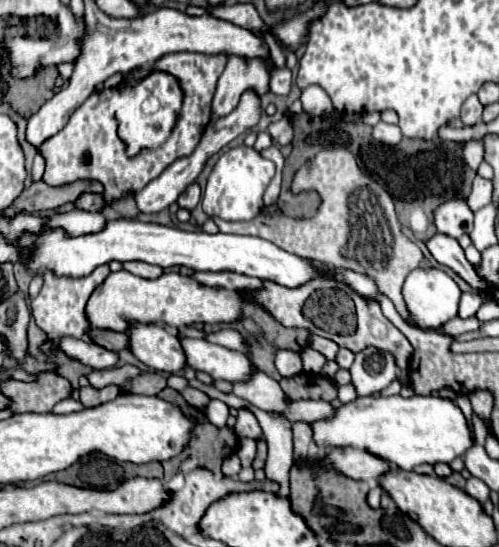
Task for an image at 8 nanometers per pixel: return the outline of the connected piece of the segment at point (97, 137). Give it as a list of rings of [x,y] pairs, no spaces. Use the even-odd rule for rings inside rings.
[[[168,53],[160,57],[152,67],[148,69],[134,69],[126,75],[124,83],[112,89],[94,91],[68,119],[66,127],[56,133],[56,137],[50,137],[44,141],[42,155],[46,159],[46,171],[44,181],[48,185],[64,185],[78,179],[98,179],[104,185],[104,197],[106,201],[118,199],[126,195],[128,191],[140,191],[144,185],[148,185],[152,179],[156,179],[168,165],[172,165],[178,157],[190,155],[196,145],[200,143],[200,137],[206,129],[206,125],[212,121],[212,97],[216,89],[216,81],[220,73],[224,71],[228,57],[224,53],[218,55],[204,55],[204,53]],[[164,71],[176,77],[180,83],[180,89],[184,93],[182,109],[176,113],[176,125],[168,137],[168,141],[156,149],[142,149],[138,155],[130,157],[126,153],[124,141],[118,139],[116,133],[116,105],[118,99],[132,87],[136,81],[142,81],[144,77]]]

